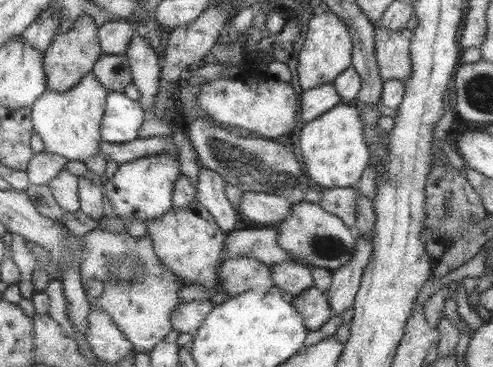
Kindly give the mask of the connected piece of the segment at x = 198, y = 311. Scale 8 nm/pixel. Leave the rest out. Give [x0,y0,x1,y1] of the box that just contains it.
[171,300,215,333]

